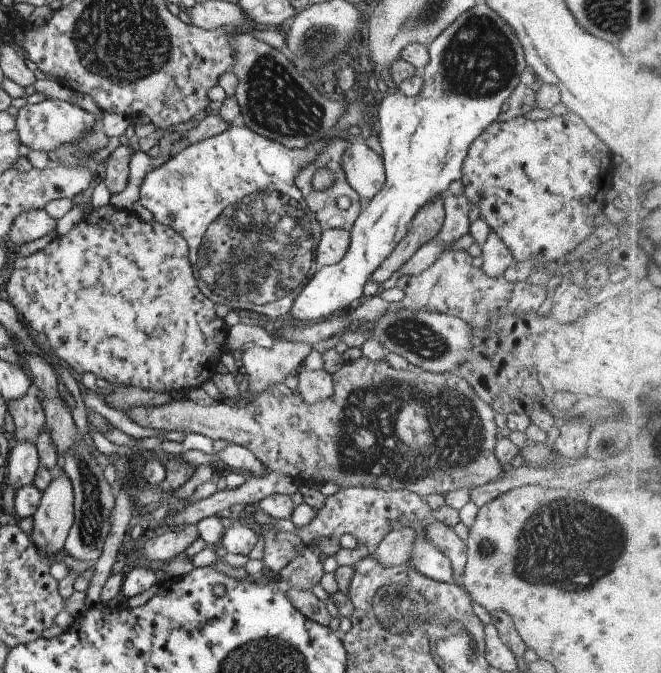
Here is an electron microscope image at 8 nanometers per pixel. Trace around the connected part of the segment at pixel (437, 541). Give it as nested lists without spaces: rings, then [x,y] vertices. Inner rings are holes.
[[[438,521],[427,524],[422,533],[441,554],[444,554],[449,559],[451,568],[453,568],[453,581],[461,586],[459,578],[462,575],[466,561],[465,543],[457,537],[451,527]]]

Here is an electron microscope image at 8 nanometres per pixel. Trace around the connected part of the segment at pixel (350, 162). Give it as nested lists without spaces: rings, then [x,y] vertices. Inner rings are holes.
[[[361,140],[353,141],[341,155],[341,170],[359,198],[373,198],[384,183],[382,158]]]

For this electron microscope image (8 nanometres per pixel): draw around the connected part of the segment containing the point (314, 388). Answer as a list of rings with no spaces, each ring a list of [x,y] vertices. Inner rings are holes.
[[[302,367],[295,375],[297,394],[305,404],[317,404],[333,394],[333,379],[323,369],[312,371]]]

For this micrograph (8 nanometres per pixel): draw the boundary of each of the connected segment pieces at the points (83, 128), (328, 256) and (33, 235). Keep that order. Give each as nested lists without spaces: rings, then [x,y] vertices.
[[[45,99],[39,103],[25,105],[15,114],[15,130],[21,144],[31,151],[51,152],[64,144],[79,142],[87,132],[97,129],[95,118],[79,106],[63,100]]]
[[[328,228],[322,230],[319,244],[314,248],[314,261],[322,267],[337,264],[347,252],[350,231],[341,228]]]
[[[44,209],[29,210],[21,212],[15,216],[12,227],[9,229],[9,242],[13,242],[19,247],[19,244],[27,244],[45,236],[47,232],[56,228],[54,221]]]

